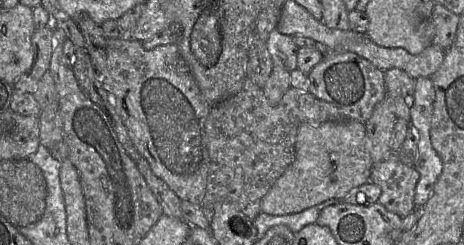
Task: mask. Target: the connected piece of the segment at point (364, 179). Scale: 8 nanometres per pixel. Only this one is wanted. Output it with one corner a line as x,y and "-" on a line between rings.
353,119
304,123
298,129
295,159
262,198
261,212
270,215
294,214
330,199
341,200
354,188
370,181
373,164
365,123

